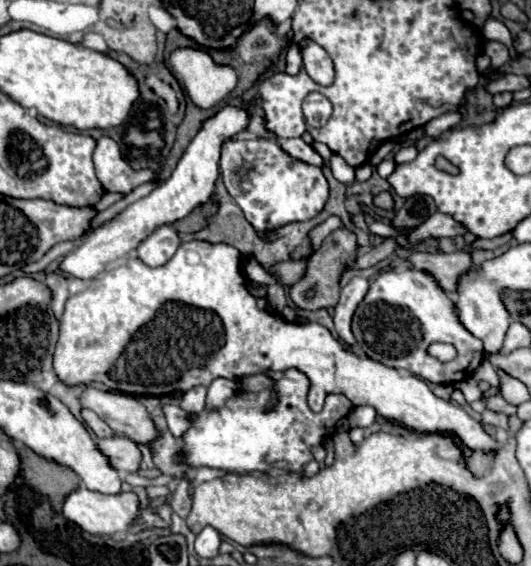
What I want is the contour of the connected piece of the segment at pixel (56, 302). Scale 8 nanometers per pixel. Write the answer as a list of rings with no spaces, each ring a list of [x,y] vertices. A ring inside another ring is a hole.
[[[54,271],[54,273],[48,273],[48,277],[46,277],[44,283],[54,293],[54,297],[52,297],[52,309],[54,309],[56,317],[60,317],[62,309],[64,309],[64,303],[70,297],[70,293],[68,293],[68,279],[60,271]]]

